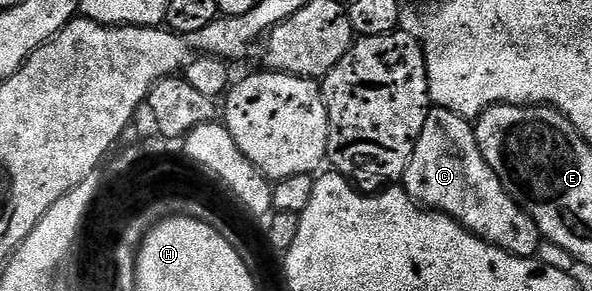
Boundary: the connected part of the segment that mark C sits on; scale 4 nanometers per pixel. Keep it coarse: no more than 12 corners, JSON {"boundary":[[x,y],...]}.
{"boundary":[[432,106],[401,187],[522,259],[538,225],[474,126]]}

